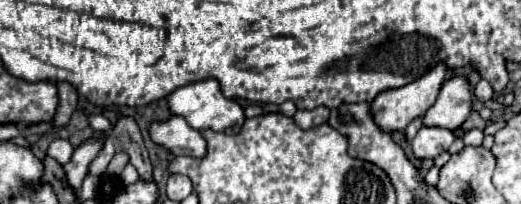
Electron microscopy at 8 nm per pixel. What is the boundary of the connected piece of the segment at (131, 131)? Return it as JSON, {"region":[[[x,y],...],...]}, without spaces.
{"region":[[[120,117],[112,127],[102,151],[90,164],[88,174],[101,176],[106,171],[112,157],[119,151],[130,155],[130,163],[138,169],[140,177],[152,179],[152,163],[144,147],[140,129],[132,117]]]}

